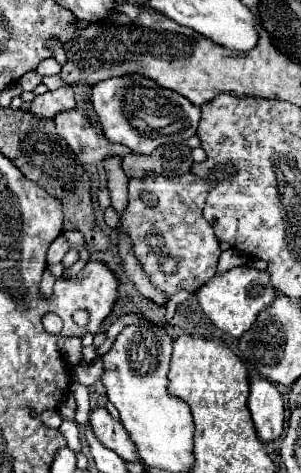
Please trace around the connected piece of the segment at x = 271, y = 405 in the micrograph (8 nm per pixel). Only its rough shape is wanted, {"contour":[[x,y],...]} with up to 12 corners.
{"contour":[[250,377],[248,407],[258,437],[278,439],[284,405],[278,387]]}

